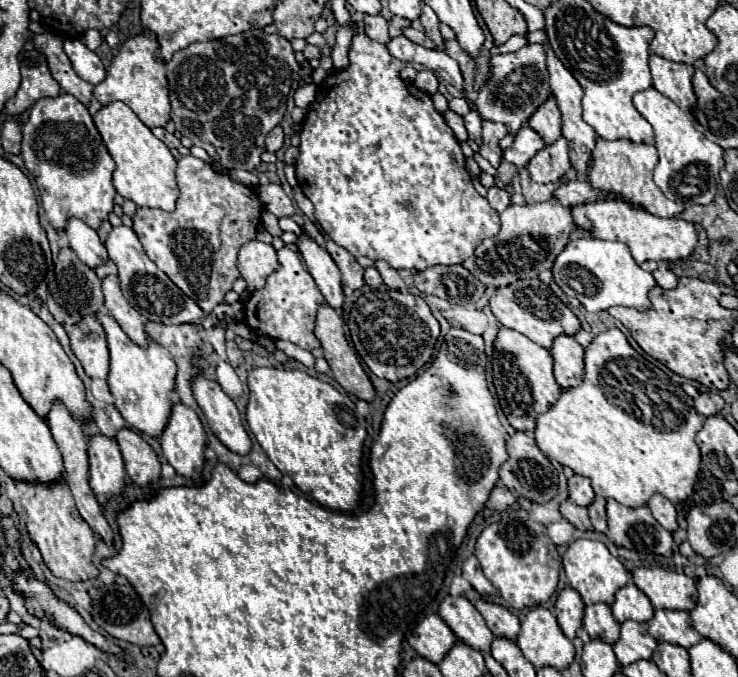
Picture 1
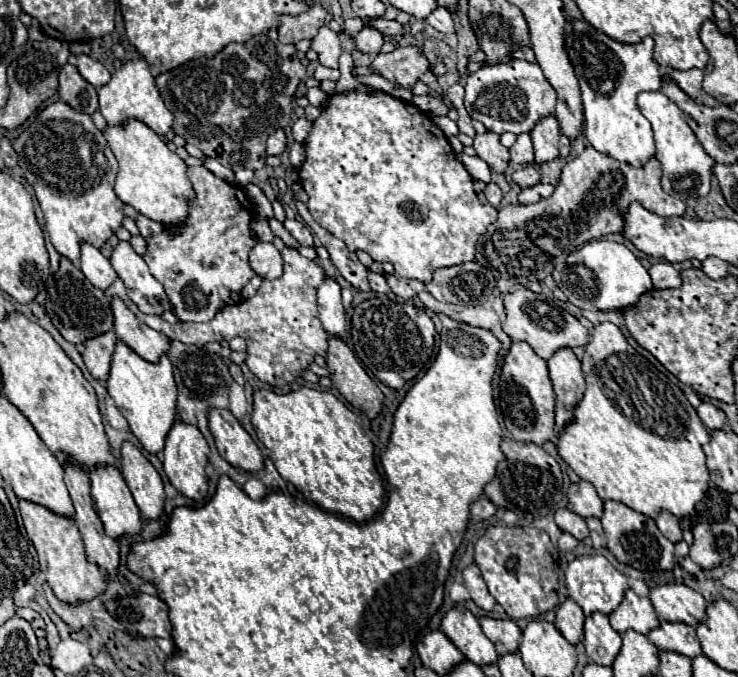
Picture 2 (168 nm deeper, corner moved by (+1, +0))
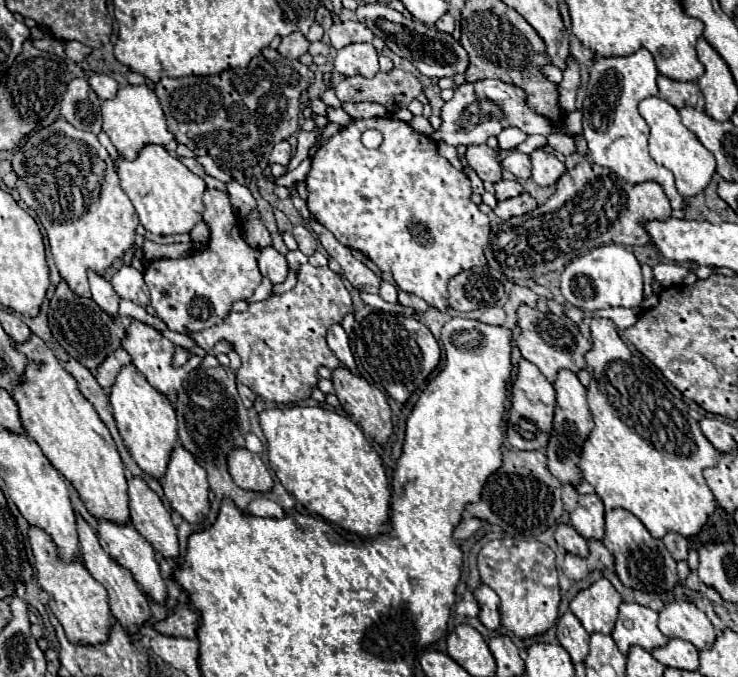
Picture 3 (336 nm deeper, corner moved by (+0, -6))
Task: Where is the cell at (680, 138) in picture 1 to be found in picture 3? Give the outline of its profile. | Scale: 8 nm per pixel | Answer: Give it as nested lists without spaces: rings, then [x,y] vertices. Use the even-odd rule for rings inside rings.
[[[649,97],[639,103],[639,113],[647,121],[651,135],[649,135],[649,153],[651,157],[667,167],[675,175],[675,185],[681,197],[689,199],[697,193],[703,193],[715,173],[715,159],[713,155],[699,143],[699,139],[681,123],[679,113],[673,105],[659,97]]]

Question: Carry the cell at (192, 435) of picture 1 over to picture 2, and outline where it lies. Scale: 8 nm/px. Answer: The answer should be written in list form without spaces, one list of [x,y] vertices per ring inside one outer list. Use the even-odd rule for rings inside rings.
[[[176,421],[174,427],[170,429],[168,437],[166,437],[166,447],[164,447],[164,471],[170,479],[170,483],[176,487],[178,493],[182,493],[184,497],[200,503],[206,499],[208,495],[208,483],[206,483],[206,463],[208,463],[208,455],[210,455],[210,447],[206,443],[206,439],[202,437],[202,433],[198,431],[198,427],[188,425],[184,421]]]

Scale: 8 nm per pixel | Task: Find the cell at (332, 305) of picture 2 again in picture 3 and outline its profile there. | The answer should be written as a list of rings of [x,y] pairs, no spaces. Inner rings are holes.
[[[331,323],[327,329],[327,343],[329,349],[337,355],[337,359],[341,361],[341,365],[349,367],[351,371],[357,371],[351,347],[349,347],[349,337],[345,333],[345,329],[341,327],[341,323]]]

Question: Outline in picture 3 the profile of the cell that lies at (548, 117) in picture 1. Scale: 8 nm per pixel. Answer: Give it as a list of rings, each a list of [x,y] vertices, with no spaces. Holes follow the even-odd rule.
[[[543,147],[531,153],[531,165],[533,165],[531,179],[537,185],[553,185],[565,171],[565,165],[553,153],[545,151]]]

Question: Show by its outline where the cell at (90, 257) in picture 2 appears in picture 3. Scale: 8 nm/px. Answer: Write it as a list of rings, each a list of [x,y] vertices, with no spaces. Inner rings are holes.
[[[89,269],[89,285],[91,285],[91,295],[93,301],[107,311],[109,315],[117,317],[117,307],[119,307],[119,295],[115,293],[111,281],[107,281],[103,275],[99,275],[97,271]]]

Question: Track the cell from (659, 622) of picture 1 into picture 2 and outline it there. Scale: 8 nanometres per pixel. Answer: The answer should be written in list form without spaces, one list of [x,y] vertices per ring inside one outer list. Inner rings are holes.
[[[662,621],[658,629],[648,633],[648,639],[660,651],[674,651],[674,653],[686,655],[690,659],[694,659],[702,653],[700,641],[696,637],[696,629],[690,625],[684,625],[684,623]]]

